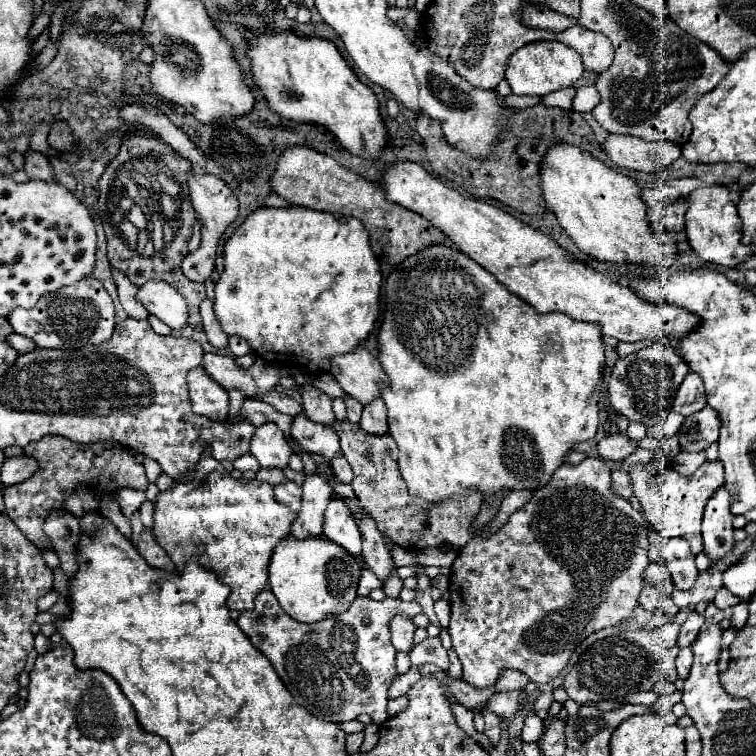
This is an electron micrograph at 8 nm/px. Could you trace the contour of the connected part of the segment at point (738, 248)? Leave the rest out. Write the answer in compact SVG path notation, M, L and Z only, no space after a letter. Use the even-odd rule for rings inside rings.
M727 186L699 188L687 198L687 204L689 204L689 210L685 214L687 240L701 262L717 264L723 268L737 268L755 254L751 246L741 244L741 220L737 216L735 204L731 202Z

